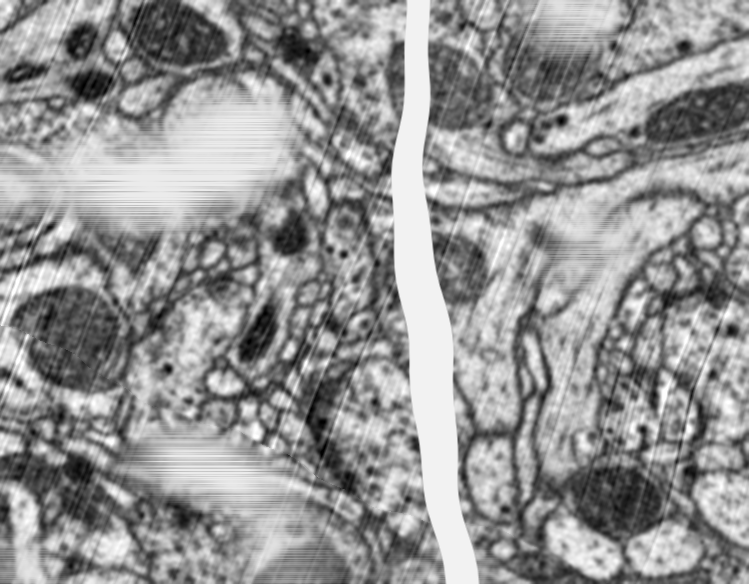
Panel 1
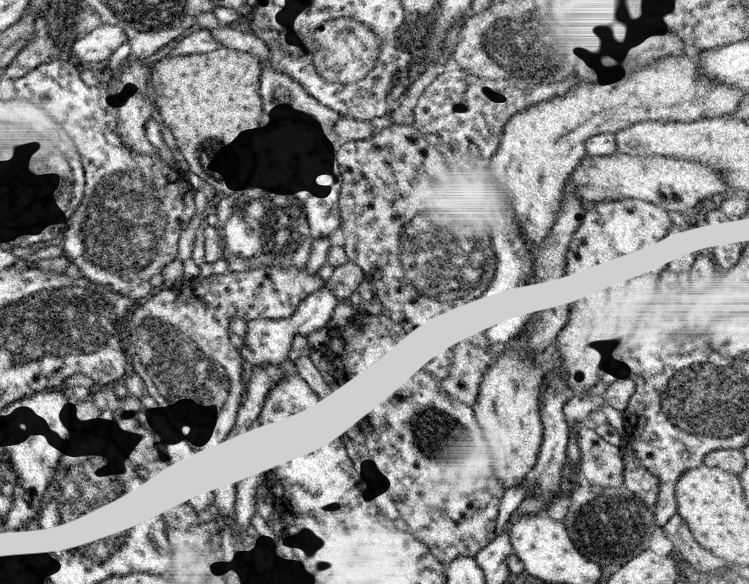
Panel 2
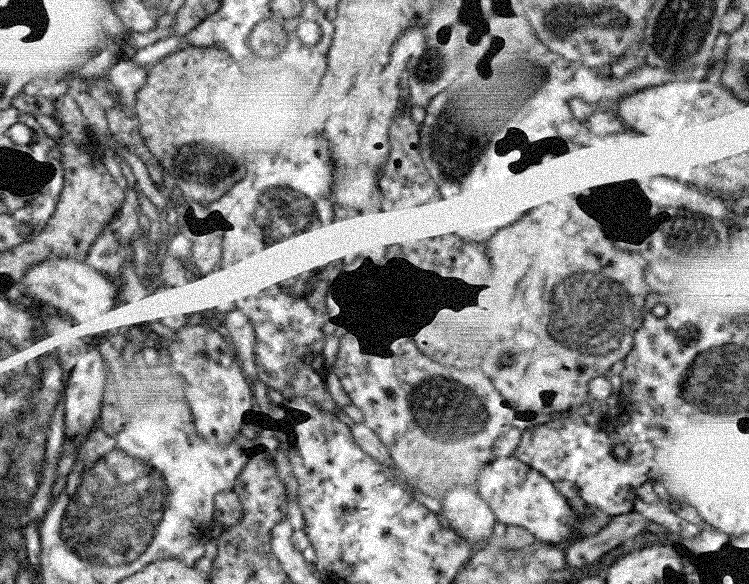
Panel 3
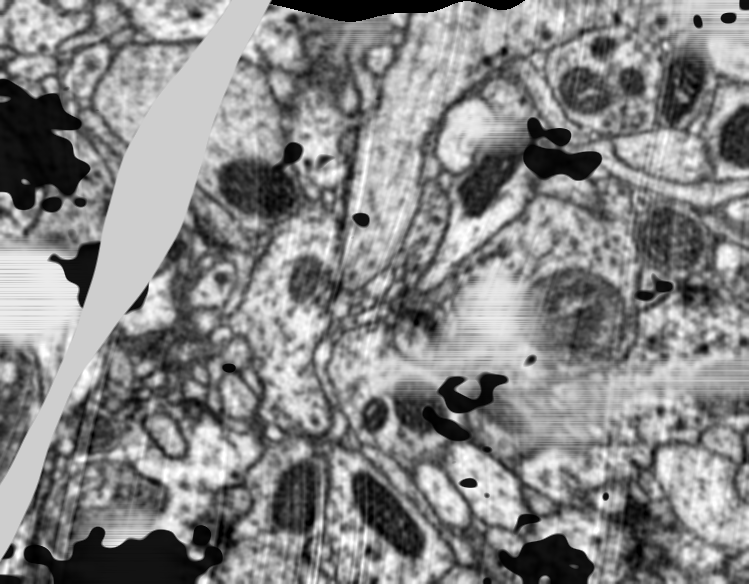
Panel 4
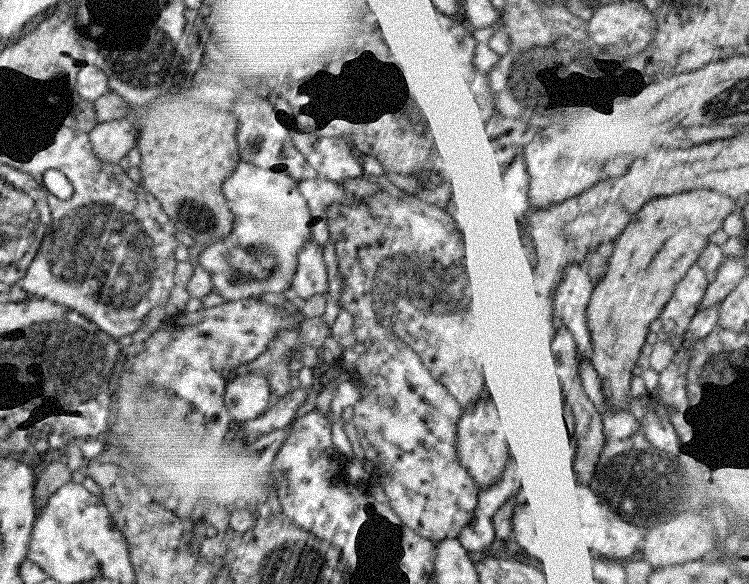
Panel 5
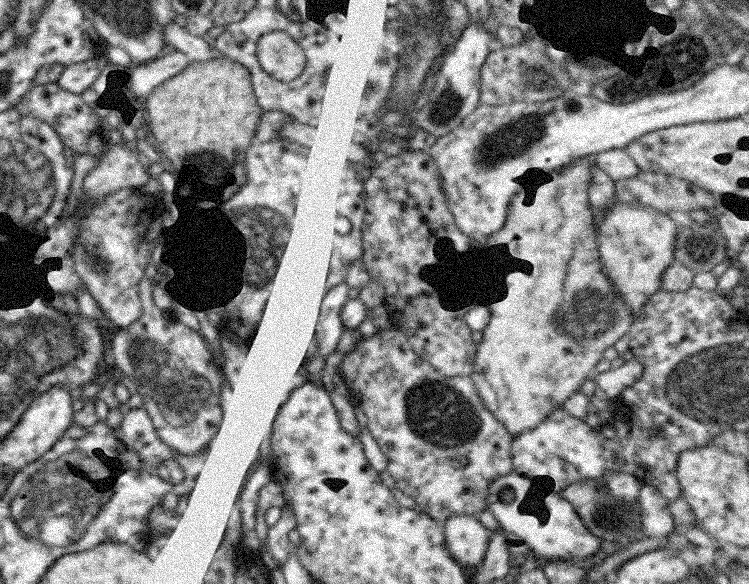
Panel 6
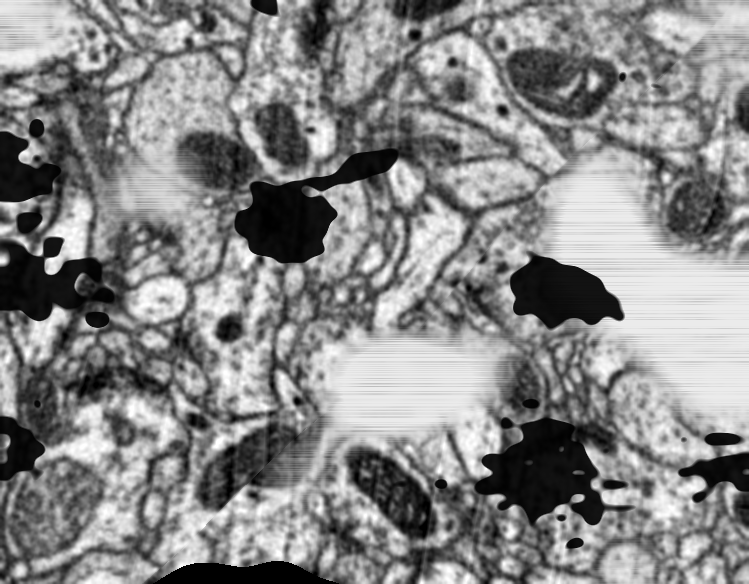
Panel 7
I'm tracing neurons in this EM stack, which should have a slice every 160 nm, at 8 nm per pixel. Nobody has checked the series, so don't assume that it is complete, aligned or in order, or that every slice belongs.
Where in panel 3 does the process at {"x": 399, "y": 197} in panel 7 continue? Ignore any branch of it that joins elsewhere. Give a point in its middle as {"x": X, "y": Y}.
{"x": 435, "y": 62}

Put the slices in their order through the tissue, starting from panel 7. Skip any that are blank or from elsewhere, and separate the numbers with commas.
7, 4, 3, 6, 2, 5, 1

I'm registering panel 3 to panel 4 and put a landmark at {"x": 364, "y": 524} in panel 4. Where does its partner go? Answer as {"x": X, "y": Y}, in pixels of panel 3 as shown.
{"x": 352, "y": 515}

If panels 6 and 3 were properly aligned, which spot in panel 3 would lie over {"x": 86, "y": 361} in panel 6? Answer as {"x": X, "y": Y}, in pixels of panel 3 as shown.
{"x": 114, "y": 356}

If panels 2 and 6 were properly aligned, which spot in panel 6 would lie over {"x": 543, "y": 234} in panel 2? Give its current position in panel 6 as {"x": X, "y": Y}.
{"x": 564, "y": 253}

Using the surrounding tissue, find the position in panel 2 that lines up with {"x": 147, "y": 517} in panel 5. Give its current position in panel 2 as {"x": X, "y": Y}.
{"x": 181, "y": 513}

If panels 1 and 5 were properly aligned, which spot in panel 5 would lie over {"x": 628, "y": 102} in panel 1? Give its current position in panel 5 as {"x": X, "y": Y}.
{"x": 644, "y": 112}

